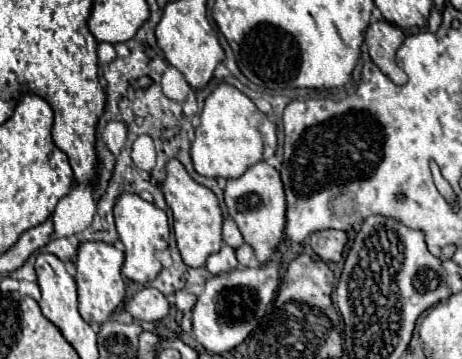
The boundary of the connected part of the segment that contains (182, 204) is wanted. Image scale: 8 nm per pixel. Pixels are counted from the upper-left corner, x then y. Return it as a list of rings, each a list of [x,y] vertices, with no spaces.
[[[171,159],[167,163],[167,179],[163,183],[163,193],[165,193],[165,201],[169,209],[173,211],[173,233],[175,233],[175,241],[185,265],[203,267],[207,257],[217,253],[223,245],[221,243],[223,215],[221,215],[221,207],[215,193],[199,185],[197,181],[193,181],[177,159]]]

